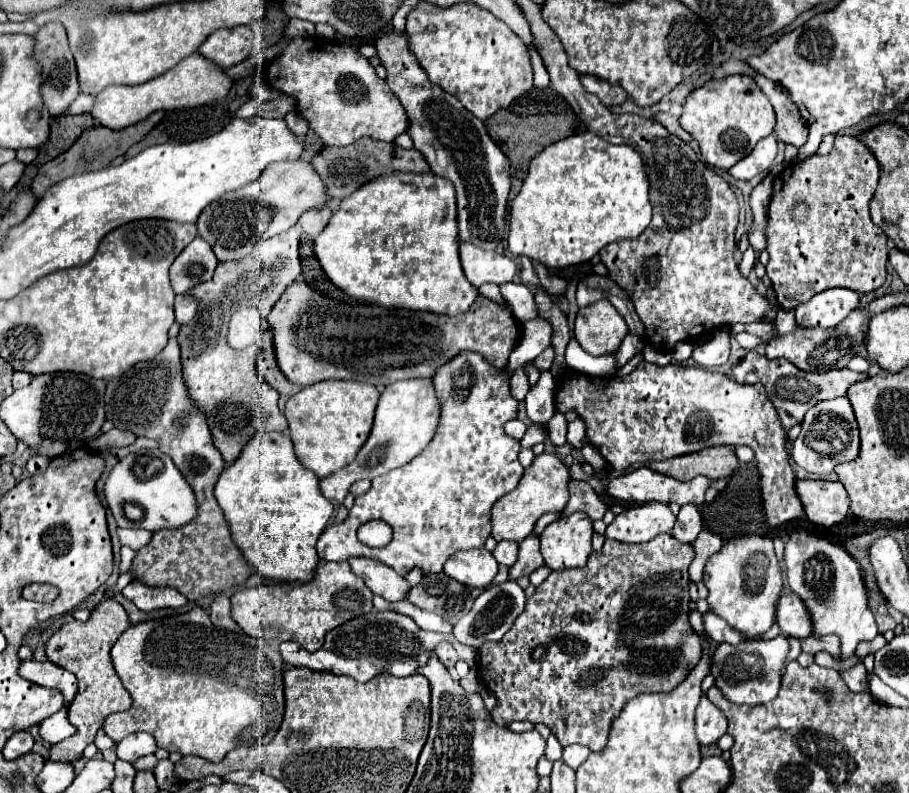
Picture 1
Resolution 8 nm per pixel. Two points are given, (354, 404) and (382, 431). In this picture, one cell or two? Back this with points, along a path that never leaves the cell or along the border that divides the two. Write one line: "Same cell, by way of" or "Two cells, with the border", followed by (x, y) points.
Two cells, with the border (319, 479), (323, 479), (347, 467), (356, 458), (358, 451), (370, 436), (381, 390)

